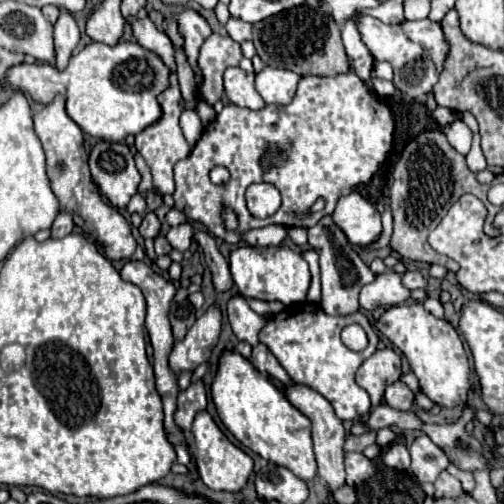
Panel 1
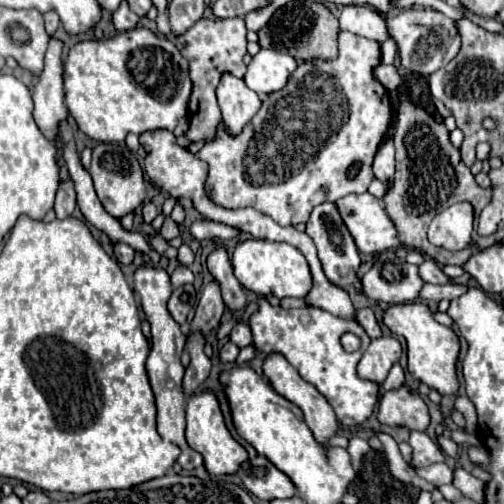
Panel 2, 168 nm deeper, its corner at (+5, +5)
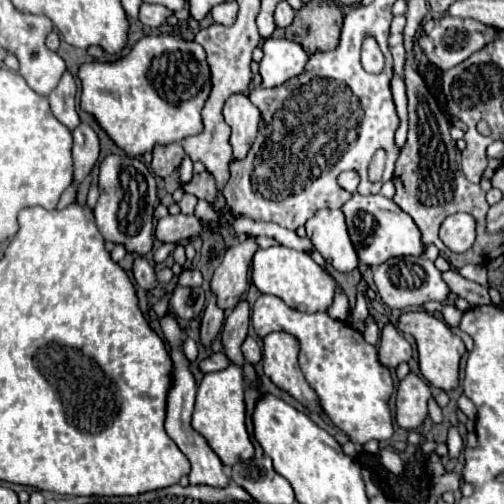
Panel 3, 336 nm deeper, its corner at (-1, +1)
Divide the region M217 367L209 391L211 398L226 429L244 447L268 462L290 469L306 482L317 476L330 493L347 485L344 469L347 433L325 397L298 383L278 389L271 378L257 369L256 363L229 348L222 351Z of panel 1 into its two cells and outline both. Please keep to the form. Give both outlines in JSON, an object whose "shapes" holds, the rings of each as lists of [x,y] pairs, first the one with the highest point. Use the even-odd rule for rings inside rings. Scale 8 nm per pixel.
{"shapes":[[[[229,348],[222,351],[210,387],[222,423],[236,439],[255,454],[275,465],[290,469],[306,482],[317,476],[311,439],[311,422],[292,406],[284,390],[257,369],[256,363]]],[[[295,383],[295,385],[284,388],[284,392],[291,405],[311,422],[311,439],[317,464],[317,477],[324,481],[323,485],[326,487],[326,491],[336,493],[340,487],[347,485],[344,469],[344,441],[347,433],[342,426],[343,421],[338,419],[332,404],[325,397],[306,385]]]]}

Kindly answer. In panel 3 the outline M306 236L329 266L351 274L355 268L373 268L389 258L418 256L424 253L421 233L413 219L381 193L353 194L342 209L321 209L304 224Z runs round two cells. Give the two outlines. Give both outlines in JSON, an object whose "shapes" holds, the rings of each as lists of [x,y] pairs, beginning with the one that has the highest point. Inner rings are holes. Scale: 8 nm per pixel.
{"shapes":[[[[381,193],[371,195],[353,194],[343,206],[342,212],[346,220],[349,237],[359,255],[363,268],[383,264],[389,258],[398,256],[418,256],[424,253],[421,233],[413,219],[395,205],[393,199],[386,198]]],[[[321,209],[304,226],[315,250],[337,272],[351,274],[361,268],[342,209]]]]}

